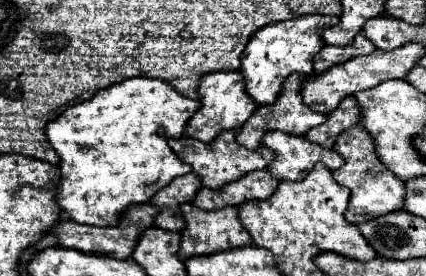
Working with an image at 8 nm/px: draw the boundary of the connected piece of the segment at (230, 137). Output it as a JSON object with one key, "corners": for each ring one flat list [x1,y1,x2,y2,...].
{"corners":[[222,132,214,142,206,144,200,140,192,140,192,138,180,138,180,140,170,140,170,148,176,152,176,156,190,164,192,170,196,174,202,176,202,182,206,188,222,188,224,184,230,184,242,176,246,176,248,172,254,170,262,170,266,168,272,160,274,160,274,152,266,146,260,146,258,150,248,150,242,144,236,142,236,132]]}

